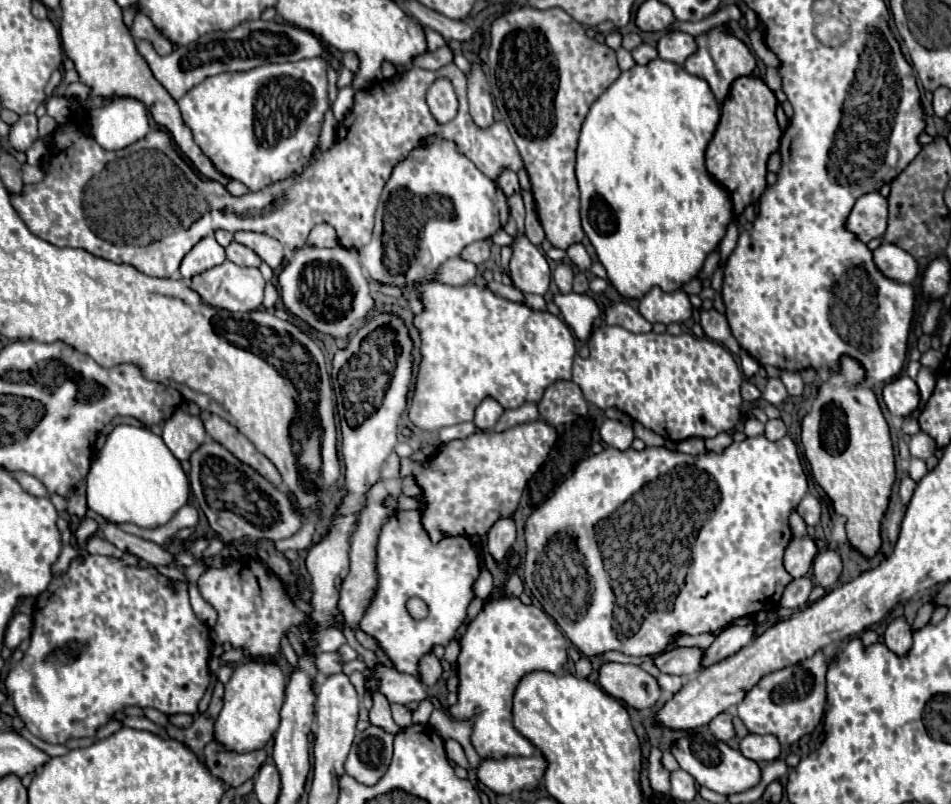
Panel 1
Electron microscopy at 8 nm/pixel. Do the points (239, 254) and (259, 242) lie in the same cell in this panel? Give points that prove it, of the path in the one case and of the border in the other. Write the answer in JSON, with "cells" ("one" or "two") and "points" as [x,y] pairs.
{"cells":"two","points":[[234,240],[237,243],[242,243],[245,247],[250,247],[259,255],[262,261]]}

